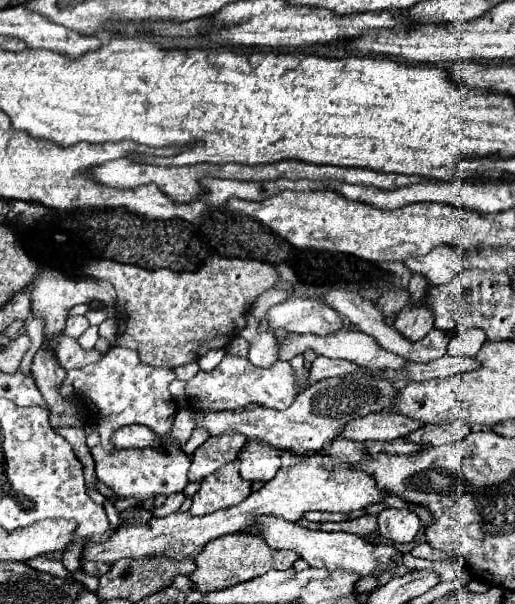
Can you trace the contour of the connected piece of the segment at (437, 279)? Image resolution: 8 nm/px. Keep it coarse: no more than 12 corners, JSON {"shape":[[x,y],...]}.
{"shape":[[455,246],[433,248],[403,260],[431,284],[447,284],[459,274]]}

